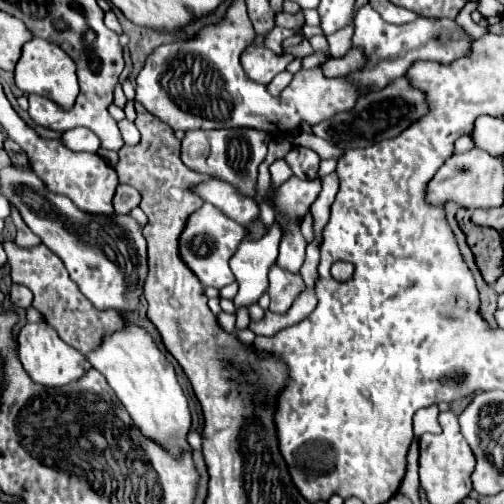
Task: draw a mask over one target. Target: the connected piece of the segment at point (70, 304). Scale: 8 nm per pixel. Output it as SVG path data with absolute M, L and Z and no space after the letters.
M5 242L3 248L11 264L11 280L15 284L27 286L33 292L33 308L37 308L43 314L45 322L53 326L61 340L65 340L69 346L87 354L99 344L101 334L115 332L119 328L119 312L97 310L95 306L91 306L91 302L87 302L87 298L79 292L75 282L71 282L61 258L55 258L55 254L47 250L47 246L39 244L33 248L19 248L13 242Z

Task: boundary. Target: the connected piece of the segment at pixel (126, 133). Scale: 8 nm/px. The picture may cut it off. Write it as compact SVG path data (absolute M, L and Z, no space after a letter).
M125 118L125 120L117 122L117 126L119 126L119 132L121 132L121 136L123 136L125 144L135 146L135 144L139 142L139 130L135 128L135 124L133 124L133 122L129 122L129 120Z

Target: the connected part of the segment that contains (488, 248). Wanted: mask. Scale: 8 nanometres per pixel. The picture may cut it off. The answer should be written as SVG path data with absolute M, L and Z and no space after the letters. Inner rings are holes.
M457 210L457 224L463 230L469 248L475 254L475 264L487 284L493 284L501 274L501 260L503 260L503 246L501 246L501 234L497 230L485 228L485 226L475 226L469 220L469 212Z

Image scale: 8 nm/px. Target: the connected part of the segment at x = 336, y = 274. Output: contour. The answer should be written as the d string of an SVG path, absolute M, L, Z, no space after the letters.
M338 261L331 267L331 274L335 280L349 280L354 272L354 266L351 263Z

